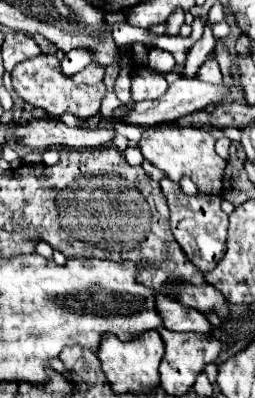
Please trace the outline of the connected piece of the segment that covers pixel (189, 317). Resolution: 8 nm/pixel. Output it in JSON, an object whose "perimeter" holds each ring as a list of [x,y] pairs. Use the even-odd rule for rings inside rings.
{"perimeter":[[[156,297],[156,307],[158,313],[164,319],[164,327],[172,331],[196,331],[208,335],[212,331],[212,323],[208,321],[206,315],[202,315],[196,309],[188,309],[186,305],[180,305],[176,299],[168,297]]]}

